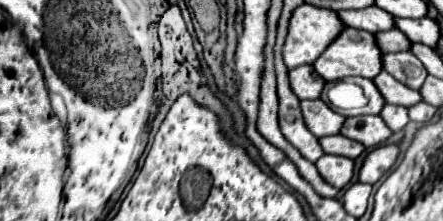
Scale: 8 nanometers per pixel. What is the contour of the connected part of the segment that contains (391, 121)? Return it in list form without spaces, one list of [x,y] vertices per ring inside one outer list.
[[[385,105],[379,113],[379,117],[385,121],[387,127],[391,127],[391,131],[401,131],[409,119],[407,119],[407,109],[399,107],[399,105]]]

